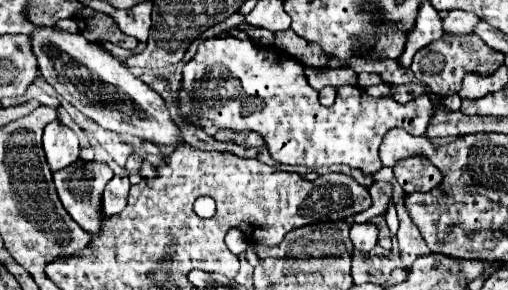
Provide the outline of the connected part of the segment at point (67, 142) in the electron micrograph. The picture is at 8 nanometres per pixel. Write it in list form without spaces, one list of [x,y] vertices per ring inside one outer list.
[[[54,121],[44,129],[44,151],[52,171],[64,169],[78,159],[78,137],[70,127]]]

